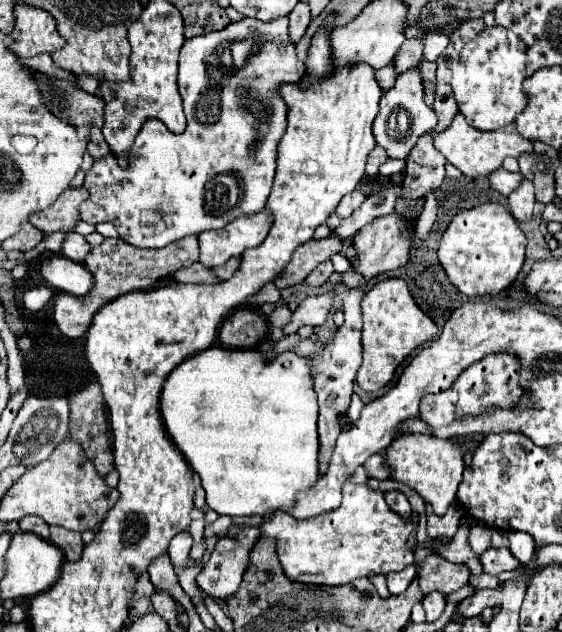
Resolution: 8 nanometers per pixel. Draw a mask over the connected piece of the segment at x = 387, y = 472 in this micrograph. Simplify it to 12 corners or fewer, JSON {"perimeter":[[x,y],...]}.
{"perimeter":[[381,453],[365,463],[373,479],[391,479],[391,469],[385,467]]}

